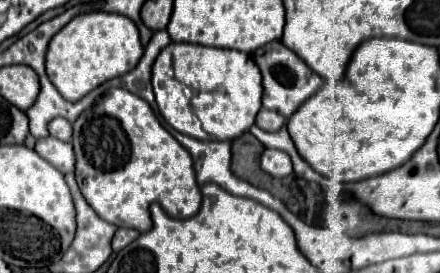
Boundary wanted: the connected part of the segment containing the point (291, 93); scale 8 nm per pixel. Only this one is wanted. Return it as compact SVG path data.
M280 40L276 42L270 42L270 44L264 44L260 48L256 48L252 52L252 58L254 62L258 64L260 68L260 74L262 74L262 106L266 110L276 110L278 114L282 116L292 116L292 112L306 100L310 98L322 86L322 78L318 74L314 74L306 64L304 60L300 60L292 50L288 50Z

